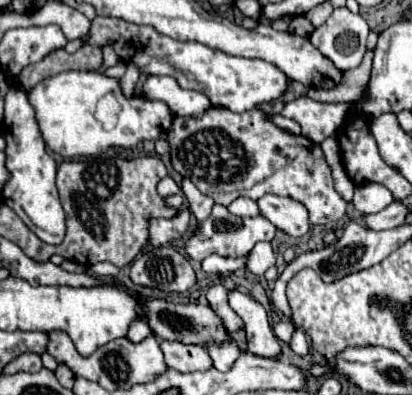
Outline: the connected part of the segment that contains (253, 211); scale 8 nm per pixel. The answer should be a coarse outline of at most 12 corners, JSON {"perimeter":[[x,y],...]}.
{"perimeter":[[237,198],[229,204],[235,216],[259,216],[255,200]]}

